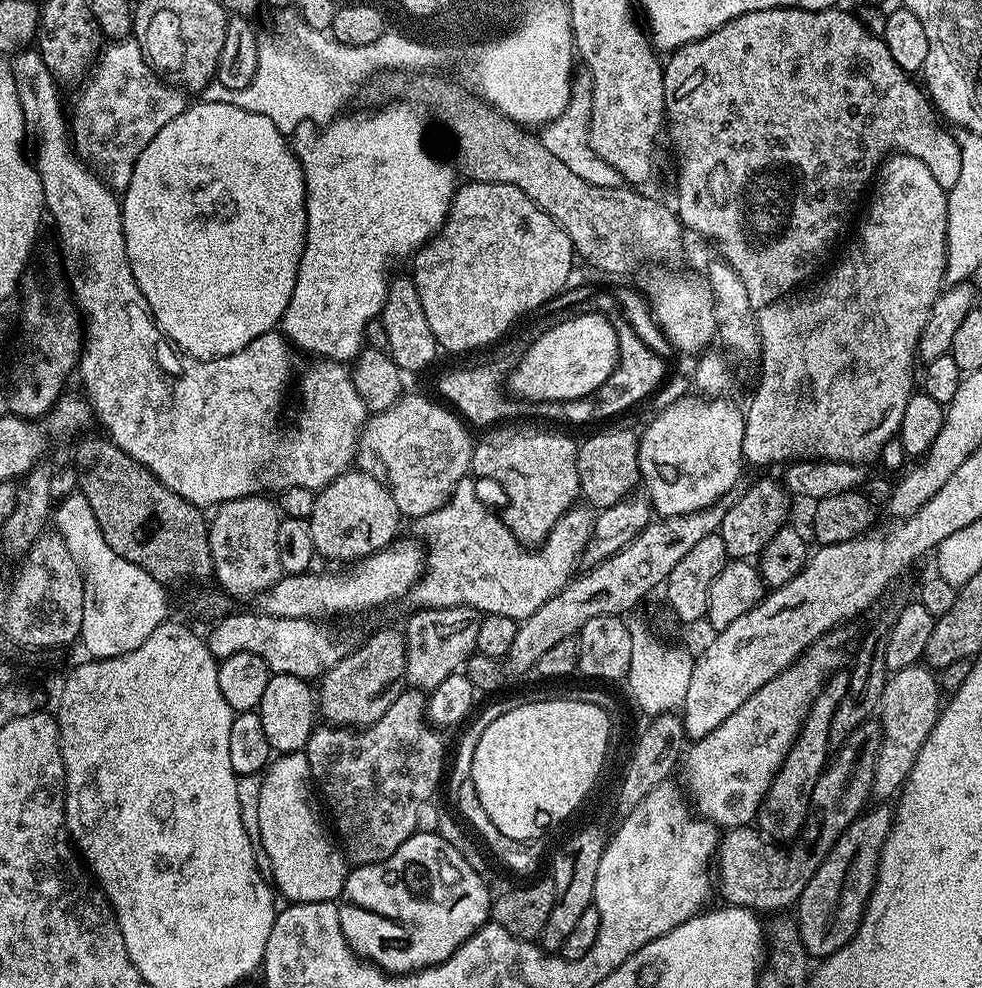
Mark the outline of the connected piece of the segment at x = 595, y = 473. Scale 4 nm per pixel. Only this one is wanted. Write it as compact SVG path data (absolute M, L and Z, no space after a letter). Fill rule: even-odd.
M608 428L605 432L596 432L583 441L579 441L576 449L576 465L578 466L578 482L580 496L588 499L593 509L609 508L619 500L625 499L633 491L632 487L641 483L638 466L637 433L628 428Z

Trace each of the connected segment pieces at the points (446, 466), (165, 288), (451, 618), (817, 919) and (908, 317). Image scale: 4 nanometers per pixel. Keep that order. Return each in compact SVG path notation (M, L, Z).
M401 395L396 404L386 411L369 415L360 431L358 468L361 472L369 472L375 480L381 480L386 485L401 517L419 518L441 508L456 491L459 480L469 475L474 439L472 440L473 433L466 427L465 421L451 407L435 399L432 401L424 396L408 395Z
M197 102L196 105L185 107L182 114L178 114L178 118L174 118L174 122L166 122L166 126L162 126L162 130L158 130L158 134L154 134L154 138L150 138L150 146L146 146L146 150L142 150L142 154L138 154L138 162L134 162L134 170L130 174L130 182L127 188L122 192L122 211L124 213L124 245L126 246L126 254L130 262L130 270L136 279L138 290L142 290L142 294L148 303L148 310L152 313L153 321L157 328L168 337L169 341L183 355L193 360L217 360L223 356L234 354L238 350L242 350L242 346L246 346L250 342L254 342L254 338L258 338L262 334L273 331L283 321L284 311L290 302L290 294L294 294L294 286L296 285L296 275L298 274L298 266L302 258L302 250L304 249L304 239L306 238L306 210L304 209L304 165L294 153L288 149L285 133L278 130L278 126L274 126L274 122L270 122L270 118L266 118L262 114L254 114L245 108L239 108L233 104L219 104L218 102L210 102L209 104Z
M454 606L453 608L421 608L411 613L408 625L402 628L404 641L406 642L406 666L404 667L404 680L413 689L431 690L438 686L445 678L450 678L450 674L457 671L467 661L468 657L476 652L478 642L478 626L480 625L481 613L474 608Z
M876 806L876 809L865 811L853 824L847 828L838 838L838 842L826 854L822 866L814 870L810 882L806 882L806 890L802 890L800 899L794 905L794 923L800 932L800 941L809 957L823 958L842 950L860 925L860 919L864 917L864 910L868 907L868 899L872 893L873 886L876 885L876 867L880 864L880 848L886 842L888 832L892 829L894 812L888 806Z
M898 152L889 155L887 159L881 163L875 177L874 183L870 188L870 195L867 197L868 209L864 212L864 221L860 224L860 233L856 236L856 241L848 248L848 253L833 266L828 272L828 277L821 282L817 288L808 288L812 286L804 286L794 292L789 292L787 296L783 296L780 300L775 300L769 304L763 305L756 312L756 329L760 335L760 354L758 357L758 365L760 364L760 385L756 388L756 393L752 396L752 401L749 402L748 408L746 404L746 415L744 418L744 437L742 438L742 454L745 461L751 464L780 464L783 460L787 462L799 462L801 460L841 460L842 462L850 462L851 464L858 464L861 466L867 465L867 460L875 461L879 457L882 446L886 446L886 442L893 439L900 431L900 423L902 422L902 413L906 410L906 402L913 394L914 385L912 385L912 360L917 359L917 344L920 335L923 332L923 327L926 326L927 320L930 318L930 310L934 306L934 302L940 297L942 285L945 283L944 267L947 264L947 200L948 193L942 187L938 186L938 178L934 178L932 169L928 165L927 160L919 160L912 156L907 156L905 152Z

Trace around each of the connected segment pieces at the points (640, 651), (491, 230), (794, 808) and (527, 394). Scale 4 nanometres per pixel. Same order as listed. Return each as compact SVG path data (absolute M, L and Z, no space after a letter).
M630 620L627 625L631 634L631 656L630 670L624 680L633 700L650 718L683 709L693 673L693 653L690 654L680 646L668 646L658 640L640 620Z
M481 180L474 182L464 182L459 185L456 191L456 198L452 201L451 208L448 209L448 220L443 228L436 233L435 237L428 241L414 257L416 269L410 272L412 281L416 284L418 290L418 298L422 302L422 311L426 314L426 322L430 322L430 330L434 330L434 338L437 345L441 349L444 348L448 352L476 352L487 349L489 346L502 341L513 331L511 329L523 318L527 312L535 313L537 310L543 309L547 300L552 300L564 287L568 284L568 279L572 276L572 260L574 261L574 249L572 247L572 239L567 236L558 226L558 222L554 222L554 218L550 218L550 214L546 214L546 210L539 208L534 201L522 194L522 190L518 190L518 186L510 186L509 184L495 184L494 182L482 182Z
M844 670L833 672L828 677L828 683L816 696L816 701L812 703L812 709L808 712L808 717L804 719L804 725L800 728L800 735L797 736L790 752L786 754L770 790L760 804L754 824L760 835L769 841L791 841L799 835L801 828L804 827L804 821L808 818L810 794L814 794L814 782L818 782L818 778L824 773L830 759L828 742L830 718L834 718L834 710L840 699L846 694L848 677L849 673Z
M584 313L539 334L506 384L513 397L525 402L580 400L599 390L619 359L616 327L601 313Z

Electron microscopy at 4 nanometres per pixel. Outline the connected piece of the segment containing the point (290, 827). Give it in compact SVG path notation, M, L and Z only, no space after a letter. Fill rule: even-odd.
M285 752L283 754L277 755L275 759L269 763L266 771L263 773L262 779L260 781L262 786L262 794L258 794L258 822L255 824L255 831L258 833L258 844L262 849L264 847L264 852L268 855L268 864L272 867L272 876L270 872L270 880L274 885L275 891L280 892L285 896L285 901L301 904L302 902L326 902L327 900L336 902L339 901L342 890L344 889L344 883L348 877L350 871L350 865L337 841L333 839L330 835L329 829L326 827L324 829L324 824L320 821L320 812L316 809L316 804L312 801L312 788L314 792L314 781L312 778L312 771L310 770L310 762L308 761L307 755L304 752Z

